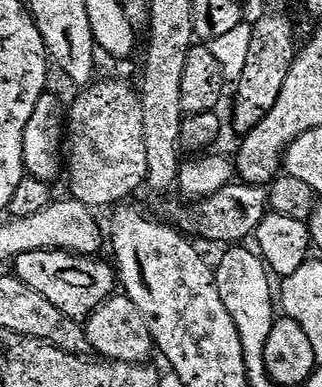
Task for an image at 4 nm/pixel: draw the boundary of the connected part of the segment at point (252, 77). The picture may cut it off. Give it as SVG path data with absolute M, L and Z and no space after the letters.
M263 16L254 21L251 33L253 46L249 46L249 62L245 62L245 74L237 82L239 93L235 96L235 128L239 134L252 132L277 106L277 97L281 94L281 86L285 86L285 78L289 78L289 70L297 55L295 44L295 28L287 16Z

